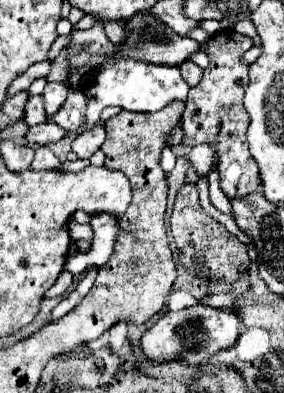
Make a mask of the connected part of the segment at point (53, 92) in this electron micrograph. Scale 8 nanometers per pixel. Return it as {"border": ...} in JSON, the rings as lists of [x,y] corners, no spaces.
{"border":[[[48,83],[46,85],[46,89],[44,89],[44,93],[42,93],[42,97],[44,97],[44,109],[46,109],[46,113],[52,117],[60,107],[62,107],[62,103],[66,101],[66,97],[68,97],[68,85],[64,85],[64,83]]]}

